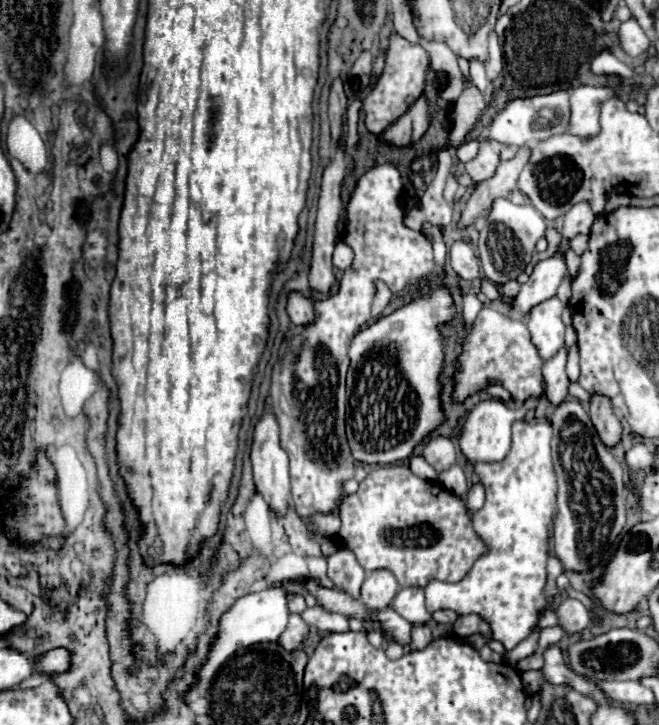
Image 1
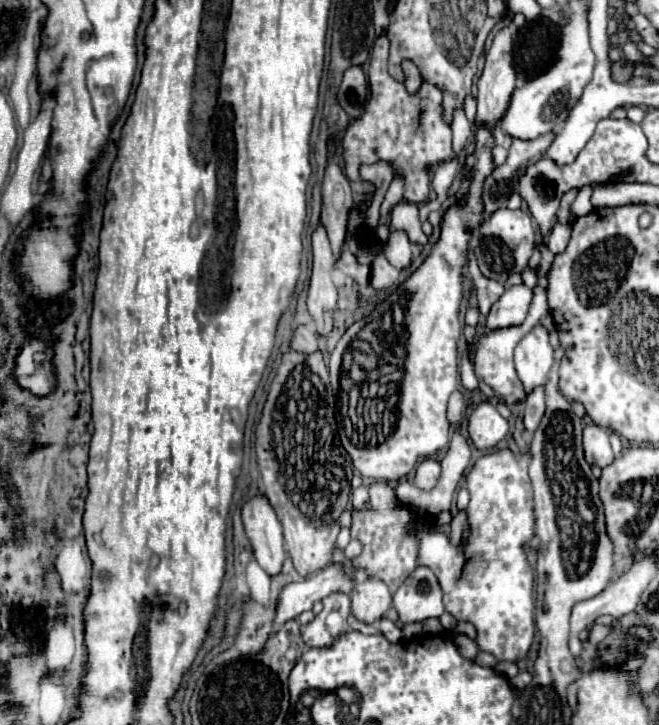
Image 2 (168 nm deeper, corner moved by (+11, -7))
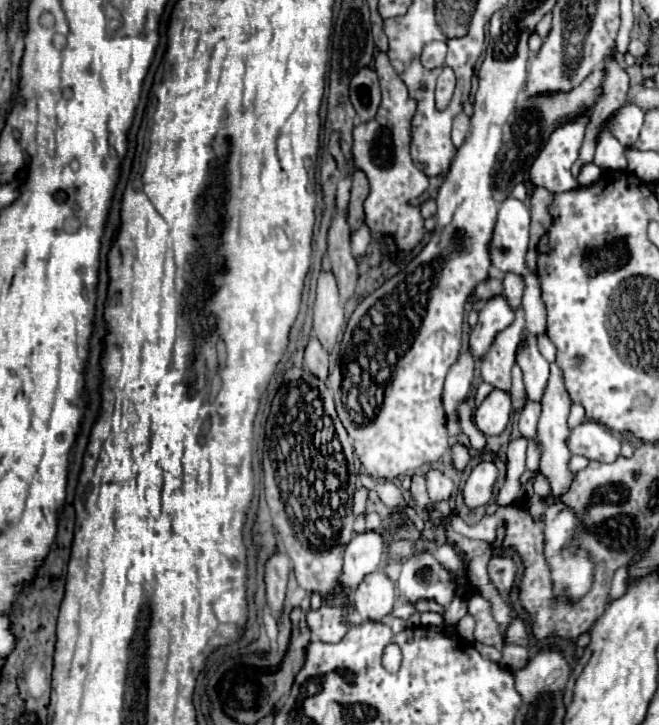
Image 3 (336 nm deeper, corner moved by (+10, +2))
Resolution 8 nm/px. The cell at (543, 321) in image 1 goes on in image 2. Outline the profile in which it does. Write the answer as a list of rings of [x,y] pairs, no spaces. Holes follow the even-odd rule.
[[[537,324],[515,348],[515,370],[527,394],[533,392],[533,388],[545,386],[551,364],[553,348],[549,344],[549,334]]]

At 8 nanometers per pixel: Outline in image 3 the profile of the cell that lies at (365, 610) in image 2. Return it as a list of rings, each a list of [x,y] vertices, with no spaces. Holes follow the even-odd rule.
[[[382,571],[366,575],[352,593],[352,603],[358,609],[360,617],[374,621],[380,621],[392,611],[394,599],[396,599],[394,583]]]

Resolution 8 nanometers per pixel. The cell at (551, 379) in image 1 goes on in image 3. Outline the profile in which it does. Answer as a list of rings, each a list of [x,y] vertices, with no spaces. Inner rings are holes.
[[[526,401],[524,409],[522,409],[522,413],[520,413],[520,419],[518,419],[520,433],[522,433],[526,439],[534,439],[538,417],[540,417],[540,403],[538,403],[538,401]]]

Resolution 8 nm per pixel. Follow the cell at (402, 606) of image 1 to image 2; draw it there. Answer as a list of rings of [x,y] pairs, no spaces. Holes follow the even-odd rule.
[[[419,566],[393,594],[393,606],[397,608],[403,624],[423,622],[425,618],[441,616],[445,612],[441,598],[443,592],[437,576],[427,566]]]

